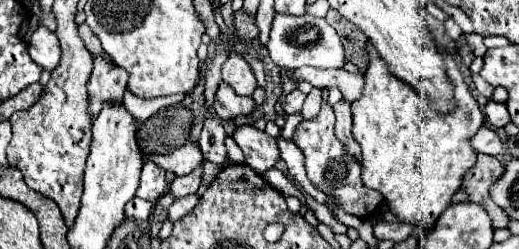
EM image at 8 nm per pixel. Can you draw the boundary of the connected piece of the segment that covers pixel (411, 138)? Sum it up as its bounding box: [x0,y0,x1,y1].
[352,41,484,229]

